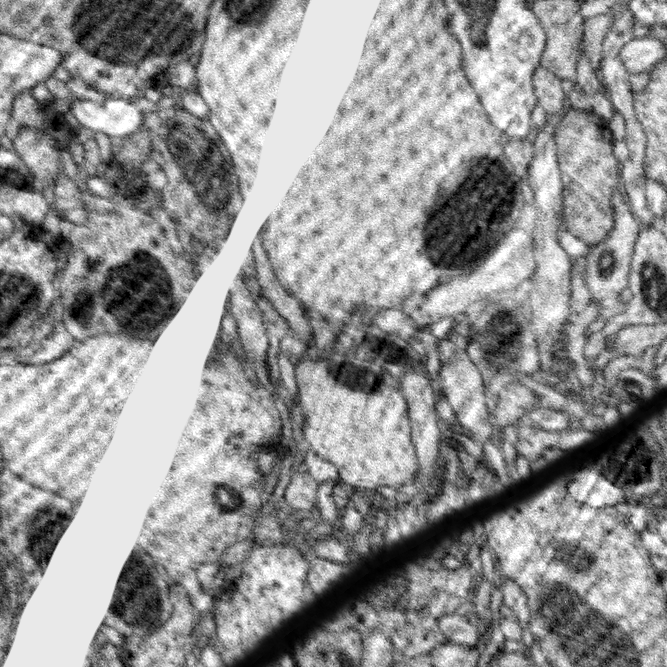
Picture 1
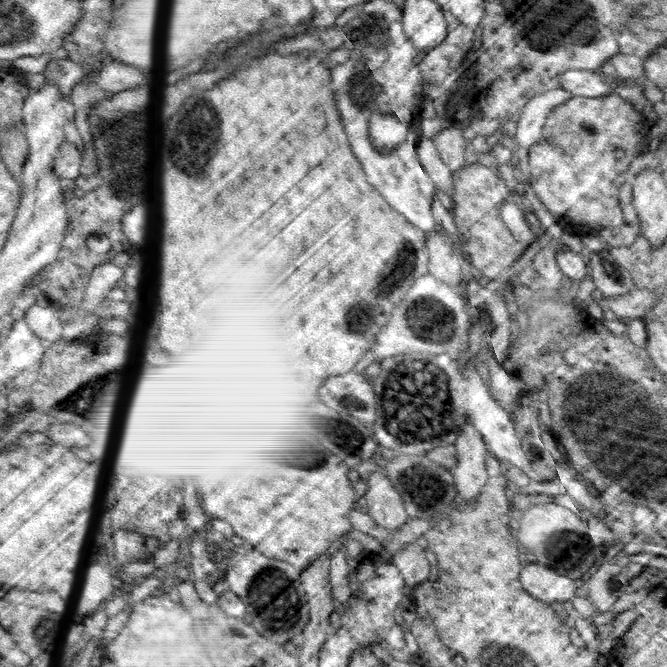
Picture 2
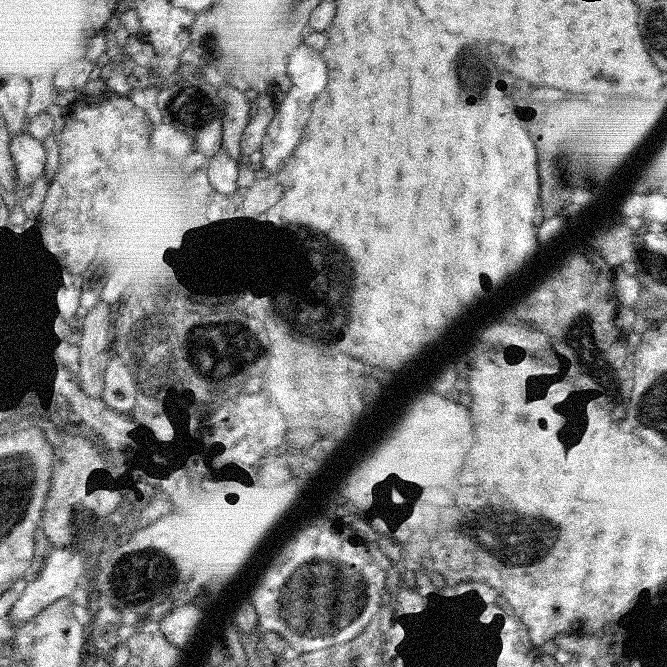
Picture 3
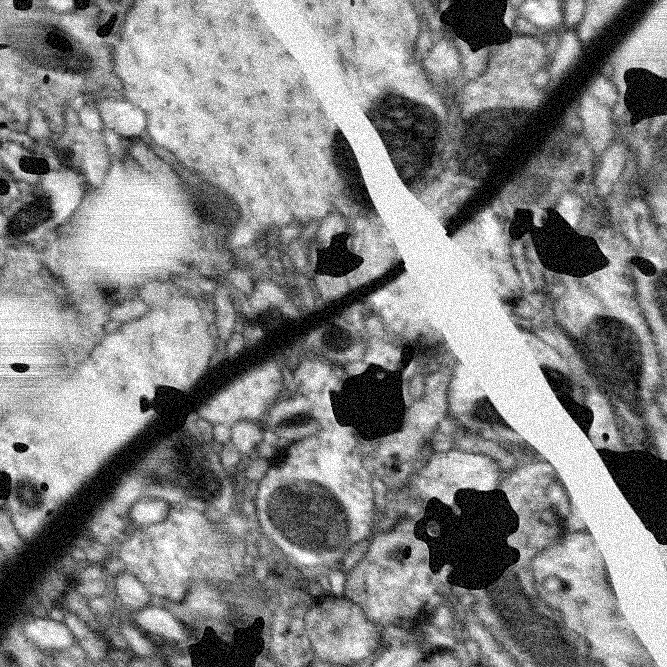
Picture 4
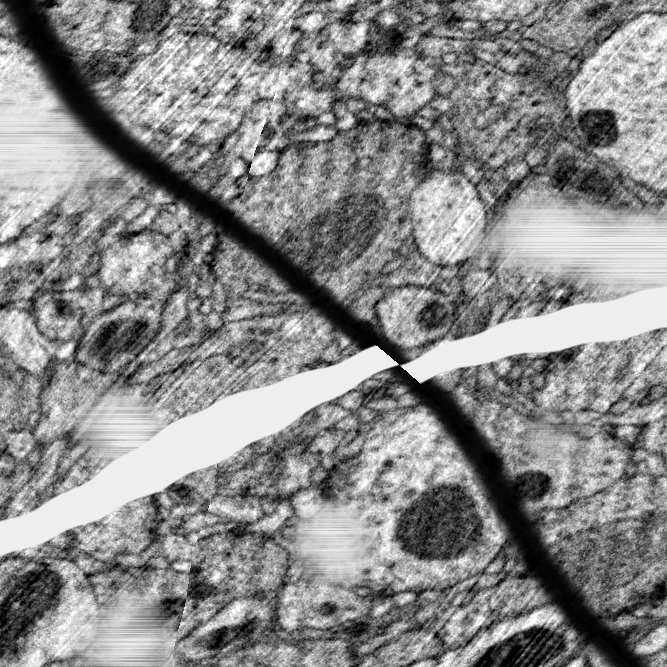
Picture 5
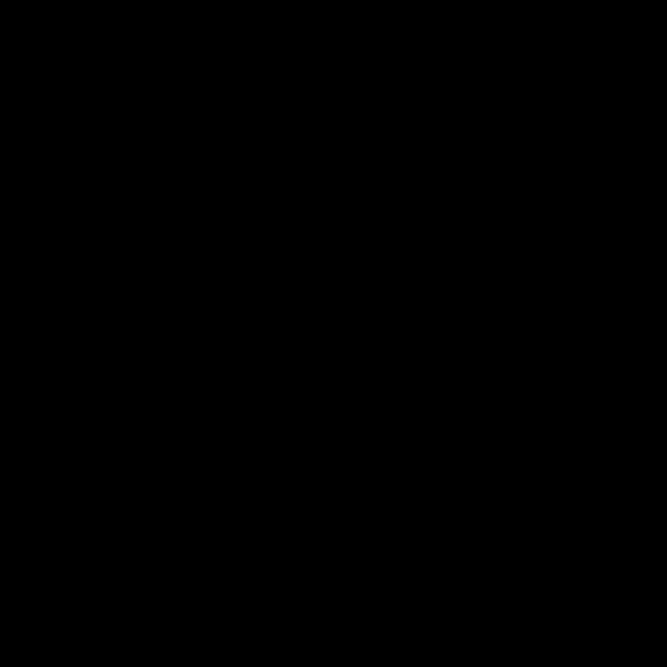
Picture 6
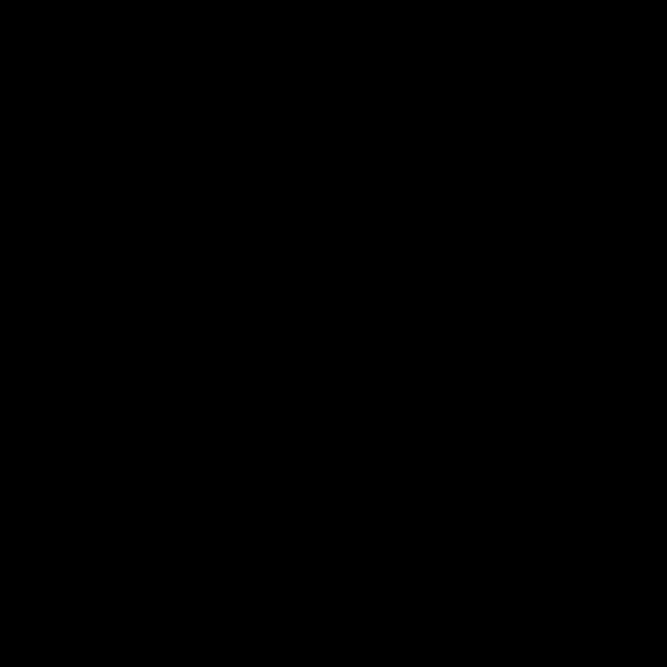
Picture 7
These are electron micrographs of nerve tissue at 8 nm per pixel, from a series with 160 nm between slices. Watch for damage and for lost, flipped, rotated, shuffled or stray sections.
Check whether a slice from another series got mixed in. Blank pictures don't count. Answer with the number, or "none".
5

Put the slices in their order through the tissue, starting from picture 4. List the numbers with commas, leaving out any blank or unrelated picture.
4, 3, 1, 2

